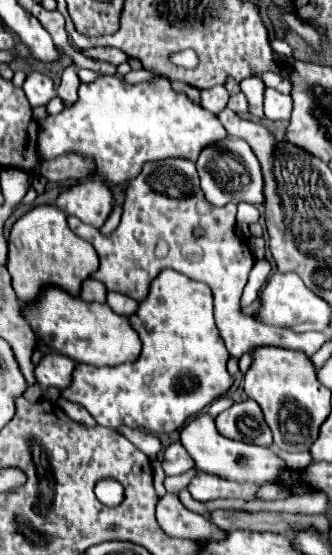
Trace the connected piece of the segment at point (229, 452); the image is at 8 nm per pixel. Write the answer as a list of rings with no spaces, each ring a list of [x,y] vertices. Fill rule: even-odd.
[[[206,413],[192,419],[180,431],[180,443],[190,453],[190,457],[194,459],[194,463],[200,471],[206,471],[212,475],[222,475],[222,477],[238,481],[238,483],[244,483],[244,481],[250,481],[250,483],[274,481],[276,483],[280,473],[286,469],[286,463],[280,457],[276,457],[268,447],[248,445],[248,443],[240,443],[240,441],[222,437],[214,427],[214,419],[208,417]]]

